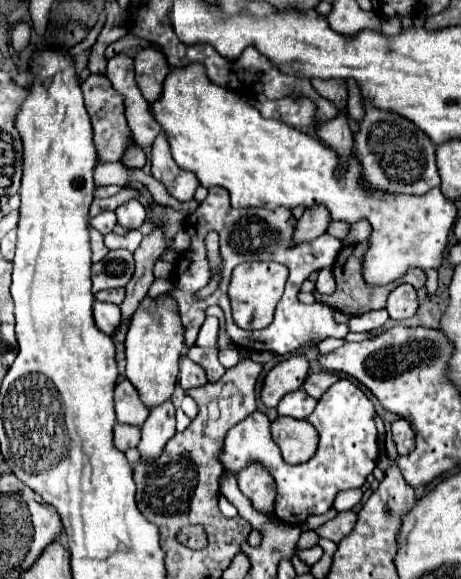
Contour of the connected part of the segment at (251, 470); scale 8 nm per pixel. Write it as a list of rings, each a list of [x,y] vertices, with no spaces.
[[[257,463],[249,465],[237,475],[239,489],[251,501],[251,505],[265,515],[273,515],[273,501],[275,501],[275,481],[273,477]]]

